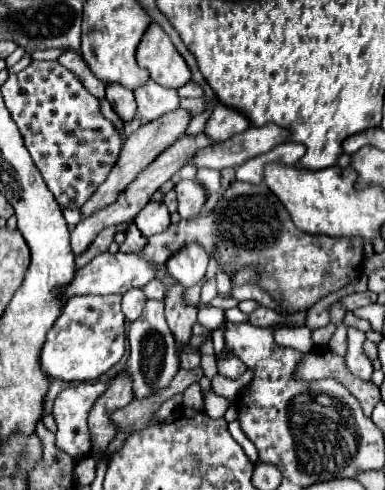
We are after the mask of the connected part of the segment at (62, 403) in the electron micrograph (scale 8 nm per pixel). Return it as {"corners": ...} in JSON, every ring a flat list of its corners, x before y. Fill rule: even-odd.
{"corners":[[79,383,73,387,63,389,55,403,53,403,53,417,57,421,57,447,61,447,63,451,67,451,75,461,81,461,83,457,89,455,89,427,87,427,87,417,89,411,93,407,93,403,97,401,97,397,105,391,107,383]]}

